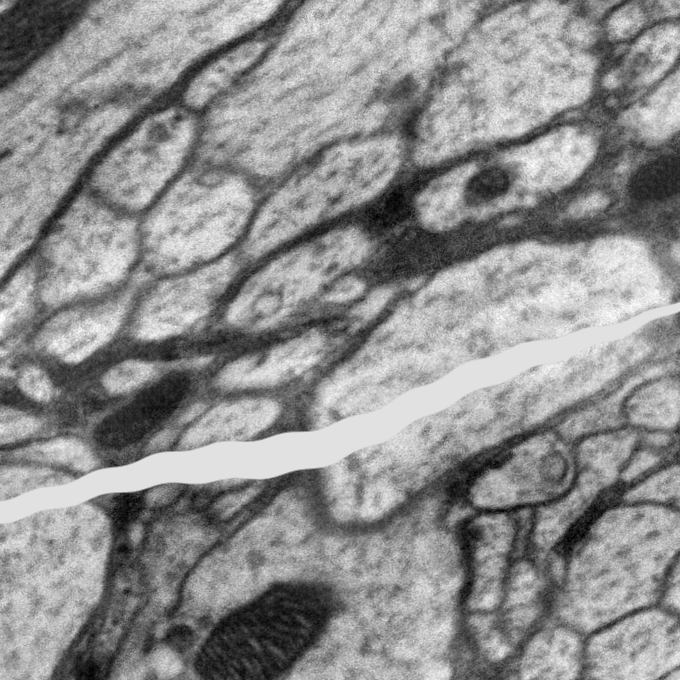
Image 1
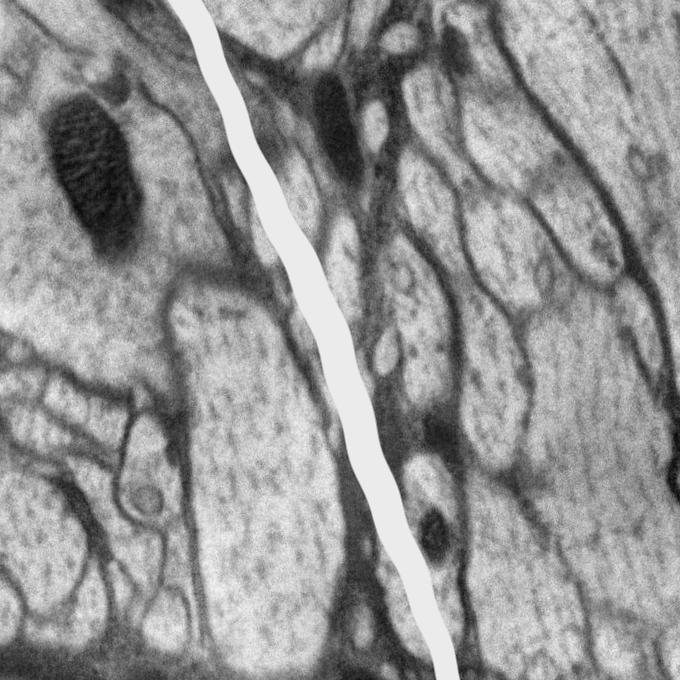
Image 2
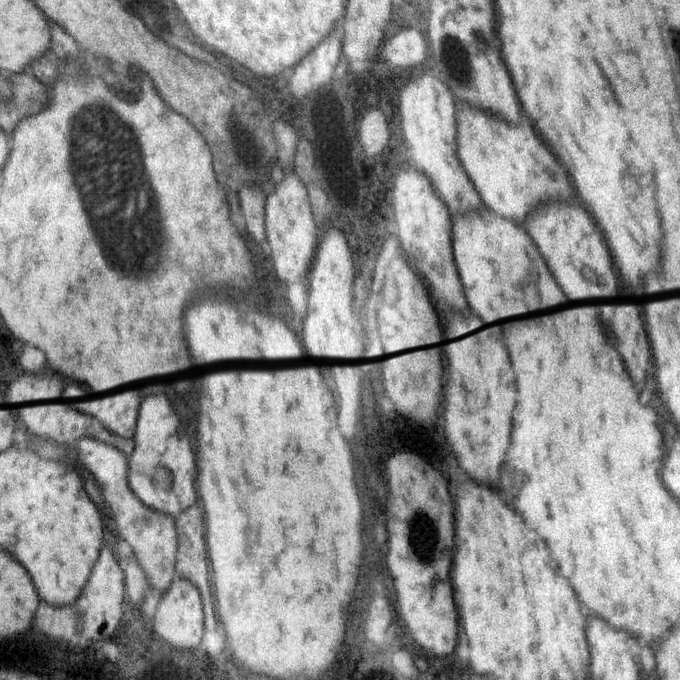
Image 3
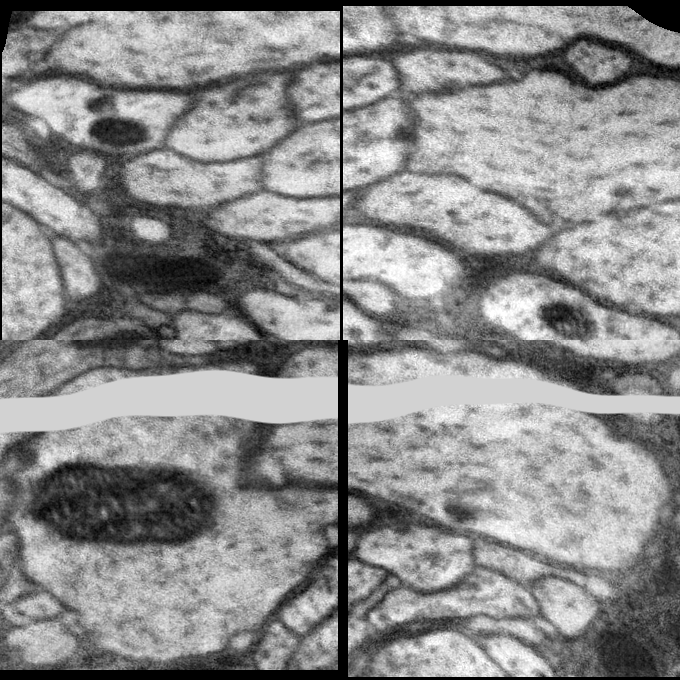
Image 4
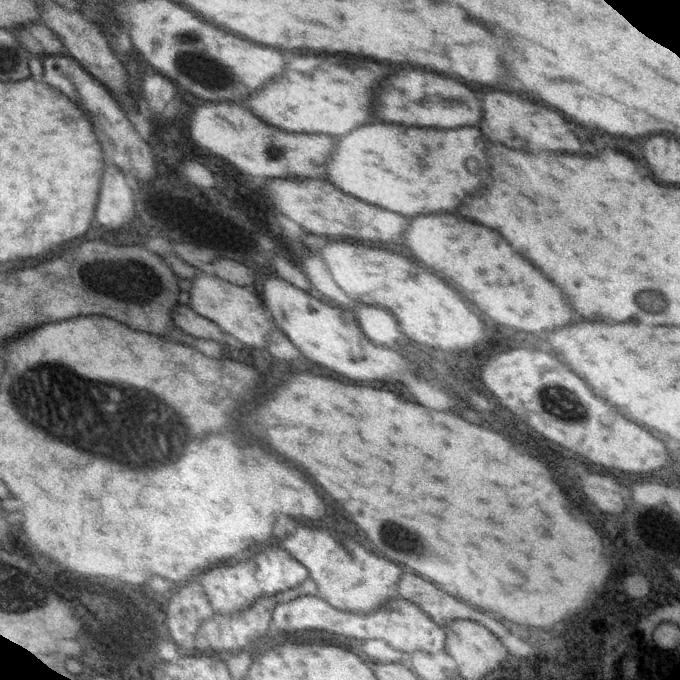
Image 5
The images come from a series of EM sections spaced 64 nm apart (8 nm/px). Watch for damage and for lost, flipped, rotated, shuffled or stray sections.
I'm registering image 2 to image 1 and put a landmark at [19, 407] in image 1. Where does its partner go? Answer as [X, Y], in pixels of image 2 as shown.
[383, 15]

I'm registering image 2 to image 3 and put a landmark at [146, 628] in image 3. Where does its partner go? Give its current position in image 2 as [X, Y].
[134, 643]

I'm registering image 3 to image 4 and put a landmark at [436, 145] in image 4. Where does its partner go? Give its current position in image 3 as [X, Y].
[544, 354]

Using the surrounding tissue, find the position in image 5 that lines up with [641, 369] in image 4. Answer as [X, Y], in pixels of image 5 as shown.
[605, 473]

